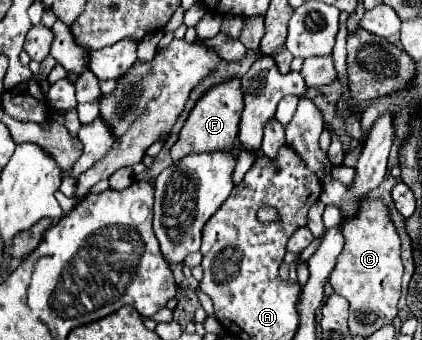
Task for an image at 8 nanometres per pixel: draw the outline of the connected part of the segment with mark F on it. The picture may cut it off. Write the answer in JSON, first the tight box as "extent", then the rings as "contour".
{"extent":[170,78,242,162],"contour":[[[234,78],[226,84],[220,84],[206,92],[190,112],[178,142],[172,146],[170,156],[174,162],[182,160],[188,154],[200,154],[200,152],[216,152],[216,150],[234,150],[236,148],[236,136],[238,136],[238,122],[242,114],[242,90],[240,80]]]}

